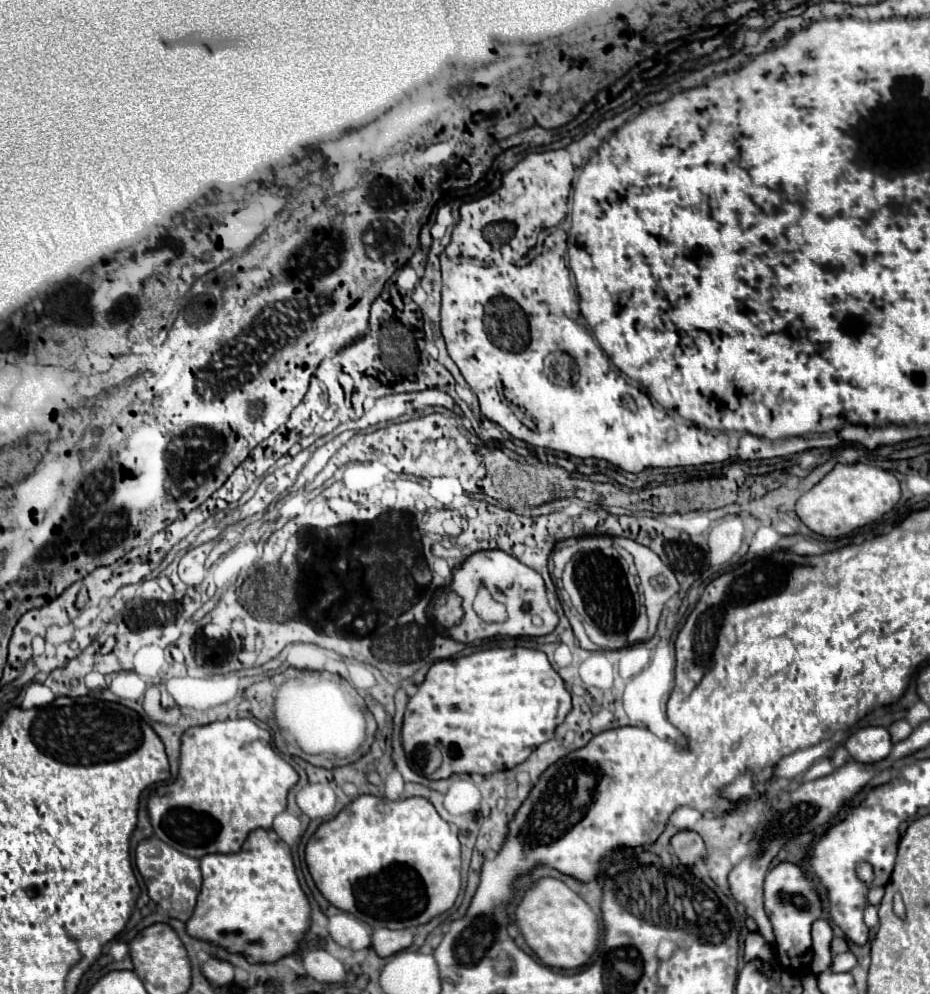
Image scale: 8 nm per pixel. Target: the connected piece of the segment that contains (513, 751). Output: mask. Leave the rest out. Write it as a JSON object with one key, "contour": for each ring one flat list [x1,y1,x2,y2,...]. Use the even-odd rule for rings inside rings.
{"contour":[[528,647,476,651,466,657,438,661,430,667,424,683,418,687,418,693,408,701,402,729,404,751,410,757,414,771,426,775,428,779,446,779,456,773,488,775,512,769,518,763,526,761,536,747,554,737,556,727,564,721,564,717,570,711,570,691,566,689,564,679,548,661,546,653],[432,747,442,751,442,761,436,769,428,763,428,751],[450,747,456,747,456,757,450,757,446,753,446,749]]}

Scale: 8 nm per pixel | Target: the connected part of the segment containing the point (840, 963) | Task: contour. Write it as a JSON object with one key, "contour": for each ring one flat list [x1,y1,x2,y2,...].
{"contour":[[840,953,840,955,834,955,834,961,832,961,832,971,850,971,852,967,856,965,856,955,854,953]]}

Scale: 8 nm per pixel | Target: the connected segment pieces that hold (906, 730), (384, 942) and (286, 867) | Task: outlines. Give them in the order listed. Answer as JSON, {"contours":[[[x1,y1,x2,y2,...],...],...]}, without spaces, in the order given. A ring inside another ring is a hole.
{"contours":[[[896,721,896,723,890,725,888,731,890,731,890,737,892,737,892,743,898,743,912,733,912,727,906,721]],[[376,929,372,933,372,947,380,957,390,957,402,949,412,945,412,931,410,929]],[[256,829,248,835,248,839,244,841,242,845,242,851,240,853,230,853,230,855,222,855,222,853,216,853,216,855,206,855,200,859,200,869,202,869,202,889,200,889,200,897,198,897,198,903,196,903,196,909,192,913,192,917,188,919,186,927,188,927,188,935,194,937,194,939,202,939,202,941,210,941,214,945,220,945,224,947,228,953,240,953,246,957,248,963,276,963,278,959,294,953,298,949,298,943,302,941,304,933,308,931,310,927,310,901,306,897,306,893,302,891,300,887,300,881,298,881,298,875,296,875,296,869,294,869,294,861,292,861,292,853,290,853,290,847,272,831,272,829]]]}

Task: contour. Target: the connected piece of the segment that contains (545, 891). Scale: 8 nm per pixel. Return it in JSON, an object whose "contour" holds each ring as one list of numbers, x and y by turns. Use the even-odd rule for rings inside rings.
{"contour":[[540,879,532,889,528,889,526,897,516,909,518,927,530,945,530,949,542,959,544,965,556,969,578,969,588,963,590,955,598,947,600,925,596,913,590,905,568,889,560,879]]}

